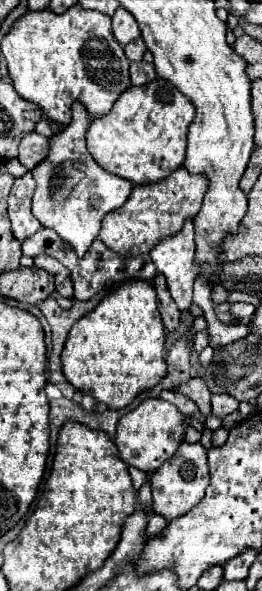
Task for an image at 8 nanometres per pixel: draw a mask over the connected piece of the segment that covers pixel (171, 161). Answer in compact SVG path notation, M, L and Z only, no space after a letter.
M158 78L152 84L146 84L144 88L136 86L128 88L128 92L124 92L124 96L116 100L114 108L106 116L92 120L86 136L88 152L106 172L126 178L132 184L158 182L182 166L186 152L186 134L192 120L194 120L194 104L186 96L182 96L182 92L176 86Z

